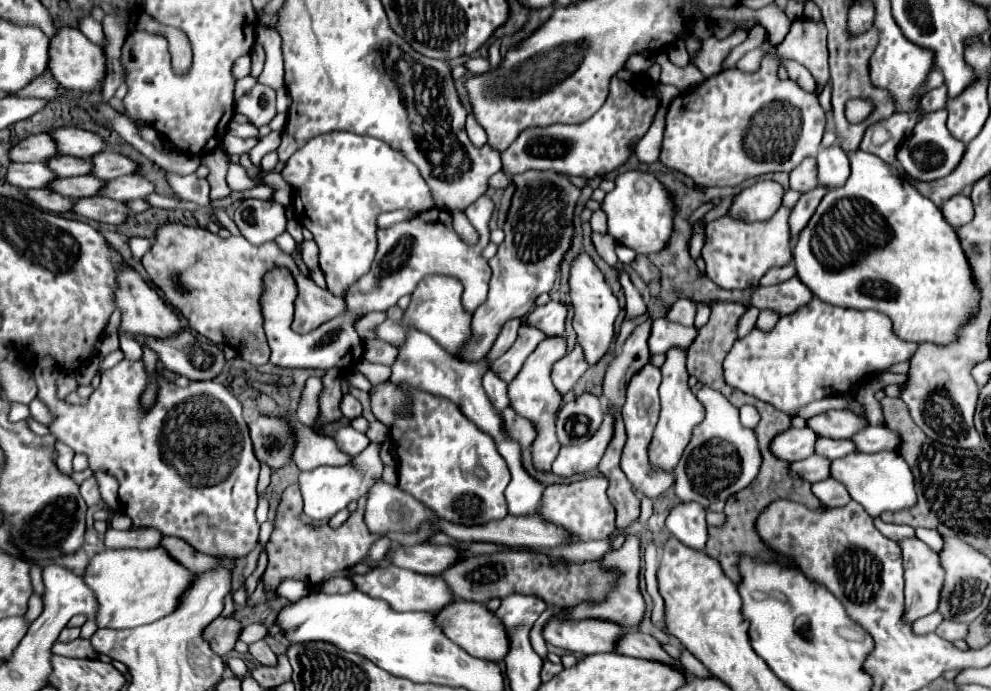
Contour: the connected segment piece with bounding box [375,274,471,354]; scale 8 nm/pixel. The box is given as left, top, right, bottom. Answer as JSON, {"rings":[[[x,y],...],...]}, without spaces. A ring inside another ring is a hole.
{"rings":[[[425,276],[415,292],[411,294],[411,304],[405,310],[405,318],[401,324],[395,324],[391,320],[385,320],[379,328],[375,328],[377,338],[387,340],[393,346],[399,346],[405,340],[405,330],[407,326],[413,326],[425,334],[429,334],[431,338],[435,338],[447,352],[457,354],[459,346],[467,340],[467,336],[471,334],[469,330],[469,322],[471,322],[471,314],[463,310],[461,306],[461,294],[463,294],[463,284],[459,284],[459,280],[455,280],[453,276]]]}

